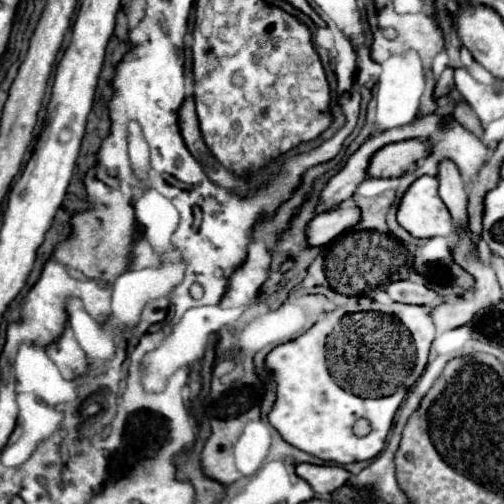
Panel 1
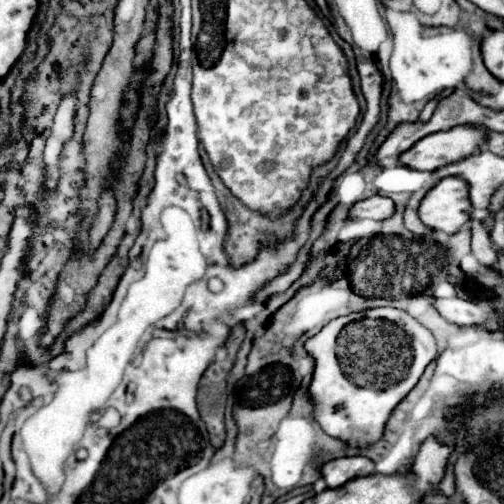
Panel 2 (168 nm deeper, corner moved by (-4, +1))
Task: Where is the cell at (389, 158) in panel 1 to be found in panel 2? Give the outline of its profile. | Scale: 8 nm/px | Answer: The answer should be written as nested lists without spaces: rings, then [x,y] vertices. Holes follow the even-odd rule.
[[[457,126],[447,132],[435,132],[405,150],[399,156],[399,162],[413,170],[437,170],[479,150],[483,138],[485,130],[475,126]]]

